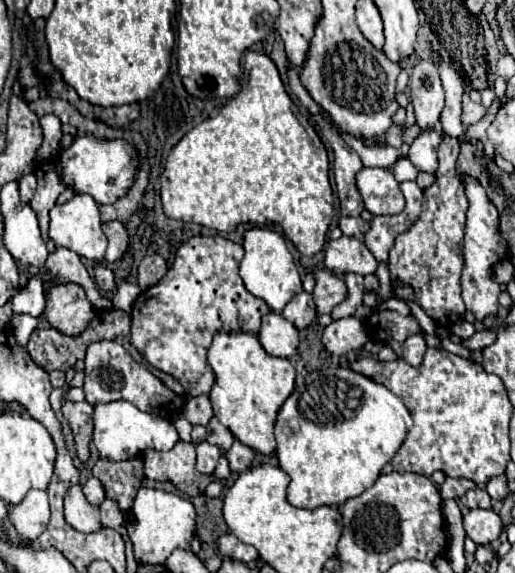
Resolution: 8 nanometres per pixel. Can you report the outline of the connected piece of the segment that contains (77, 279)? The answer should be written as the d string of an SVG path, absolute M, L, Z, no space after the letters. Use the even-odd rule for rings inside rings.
M58 247L54 253L48 255L46 269L50 271L50 275L56 283L78 283L80 287L84 287L90 303L96 309L112 309L112 301L96 289L92 277L88 275L86 267L82 265L80 257L74 251Z

